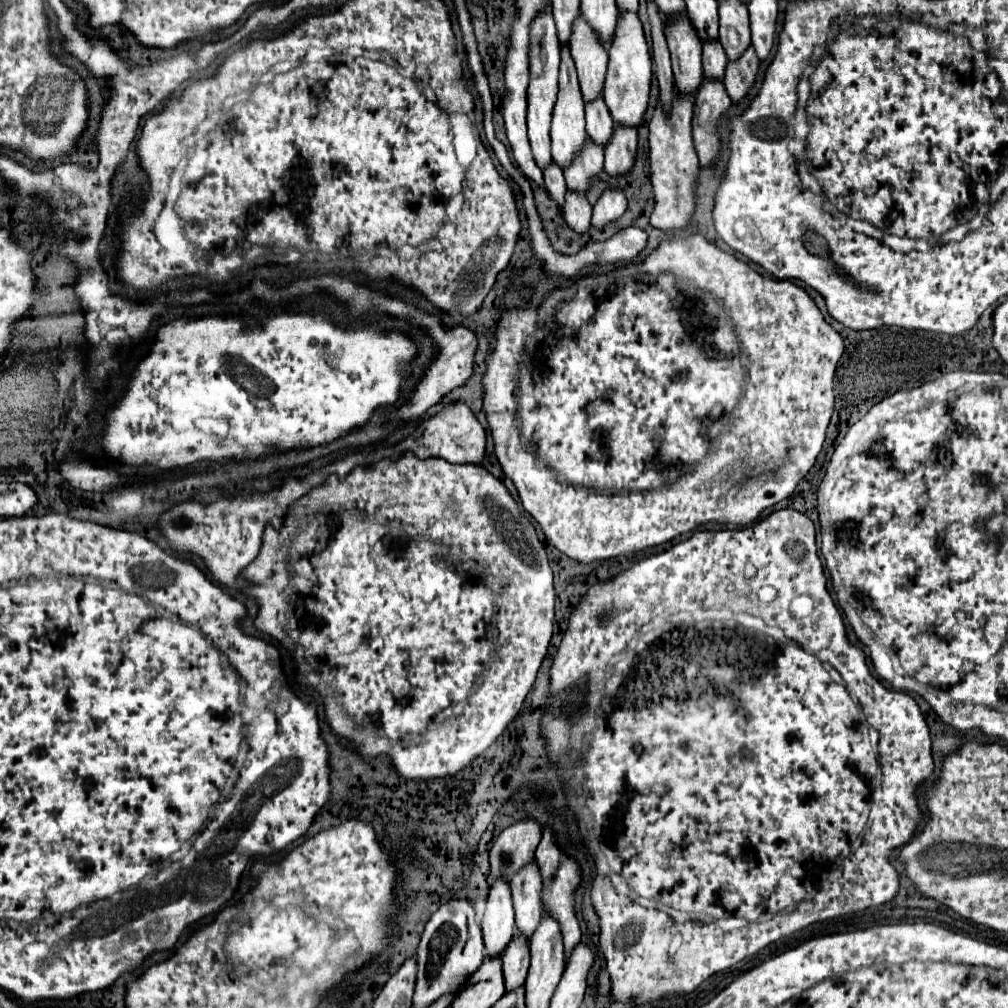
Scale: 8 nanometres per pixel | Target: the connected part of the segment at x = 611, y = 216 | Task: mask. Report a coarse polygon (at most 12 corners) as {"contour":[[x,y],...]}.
{"contour":[[606,188],[592,208],[592,226],[602,228],[622,216],[626,196]]}

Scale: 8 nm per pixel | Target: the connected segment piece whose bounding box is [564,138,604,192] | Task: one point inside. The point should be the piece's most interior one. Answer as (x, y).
(589, 162)

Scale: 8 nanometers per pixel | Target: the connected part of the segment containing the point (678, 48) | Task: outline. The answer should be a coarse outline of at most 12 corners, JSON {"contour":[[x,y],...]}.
{"contour":[[686,14],[664,26],[680,92],[704,80],[702,42]]}

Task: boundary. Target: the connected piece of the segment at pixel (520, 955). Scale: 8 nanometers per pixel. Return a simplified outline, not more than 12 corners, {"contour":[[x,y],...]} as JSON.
{"contour":[[512,938],[502,956],[506,990],[524,986],[530,950]]}

